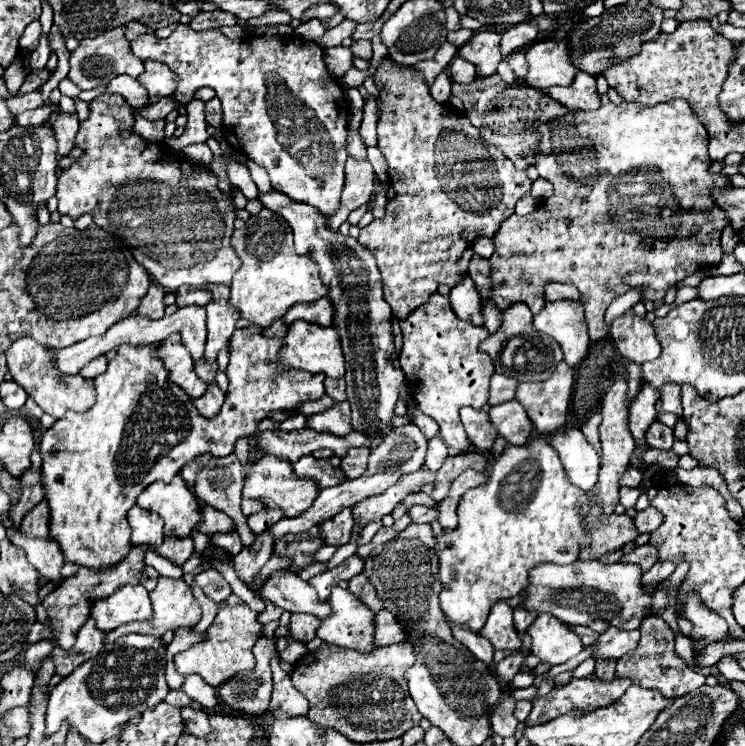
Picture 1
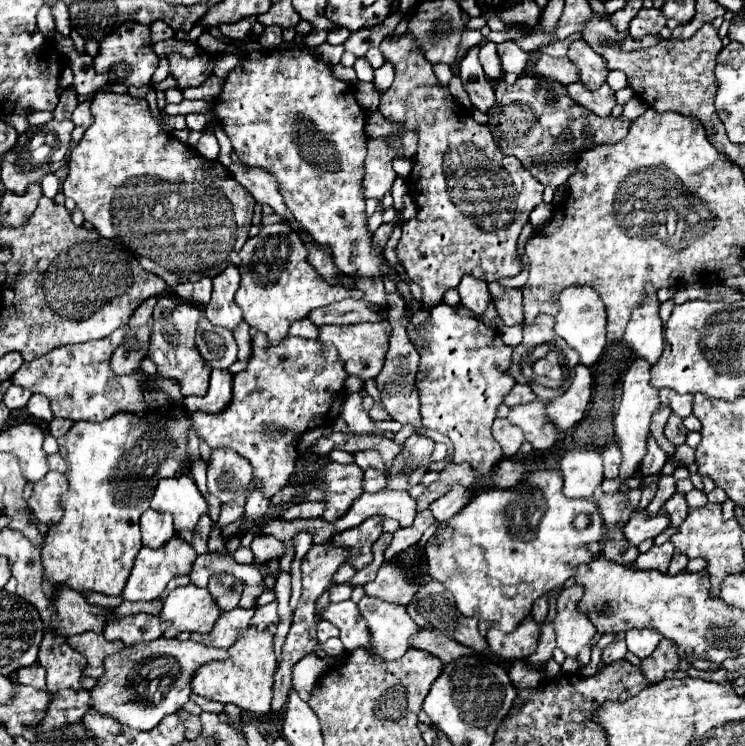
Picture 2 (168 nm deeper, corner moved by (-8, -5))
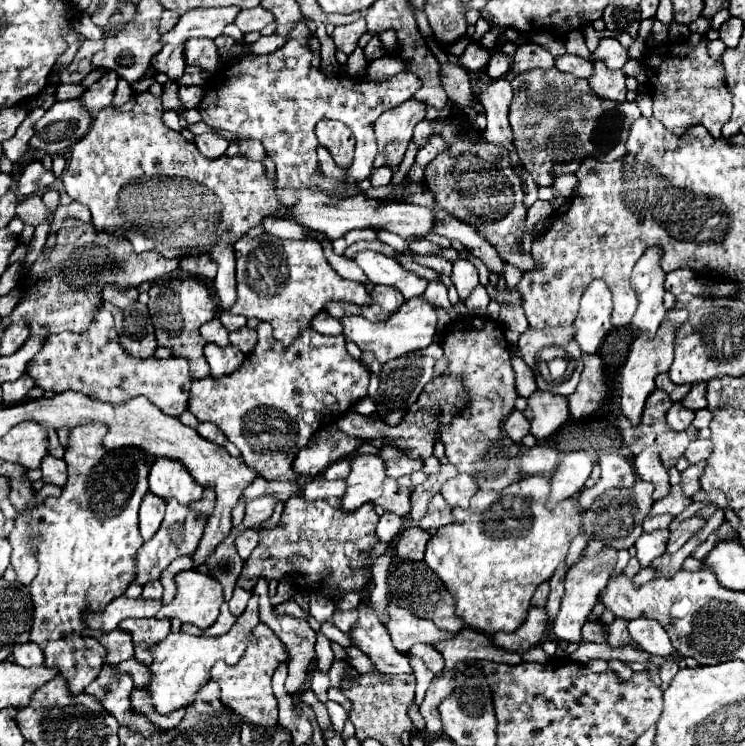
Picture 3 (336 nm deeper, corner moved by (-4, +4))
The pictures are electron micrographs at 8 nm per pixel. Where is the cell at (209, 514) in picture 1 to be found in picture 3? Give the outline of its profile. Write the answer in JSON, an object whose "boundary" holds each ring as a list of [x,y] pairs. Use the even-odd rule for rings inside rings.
{"boundary":[[[396,479],[384,481],[384,491],[380,499],[374,499],[372,505],[380,505],[388,513],[396,513],[398,517],[406,517],[410,513],[410,491],[400,487]]]}

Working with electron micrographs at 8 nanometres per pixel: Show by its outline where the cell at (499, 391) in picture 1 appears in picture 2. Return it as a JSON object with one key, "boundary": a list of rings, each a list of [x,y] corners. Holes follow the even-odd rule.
{"boundary":[[[516,384],[516,386],[510,390],[510,394],[506,396],[504,404],[508,404],[508,406],[518,406],[518,404],[528,404],[528,402],[532,402],[534,398],[536,398],[536,394],[532,392],[532,388],[530,388],[528,384]]]}

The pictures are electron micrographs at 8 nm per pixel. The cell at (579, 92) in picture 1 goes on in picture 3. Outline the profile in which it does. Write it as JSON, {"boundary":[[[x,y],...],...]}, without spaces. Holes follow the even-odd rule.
{"boundary":[[[596,63],[594,73],[588,77],[588,83],[598,97],[610,99],[616,103],[622,103],[626,99],[624,81],[626,81],[626,75],[620,69],[608,71],[608,69],[604,69],[604,63]]]}

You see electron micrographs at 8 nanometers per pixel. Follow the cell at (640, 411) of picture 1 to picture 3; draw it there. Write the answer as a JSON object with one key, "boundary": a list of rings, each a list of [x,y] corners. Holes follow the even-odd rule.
{"boundary":[[[646,447],[640,455],[636,455],[634,469],[640,479],[654,483],[654,495],[652,495],[654,501],[668,493],[668,487],[670,487],[668,473],[666,473],[664,465],[660,463],[660,455],[658,455],[656,447]]]}

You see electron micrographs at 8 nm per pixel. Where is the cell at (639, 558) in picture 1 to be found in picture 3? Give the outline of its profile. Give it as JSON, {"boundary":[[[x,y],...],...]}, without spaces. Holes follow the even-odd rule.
{"boundary":[[[662,529],[662,531],[654,531],[654,533],[642,533],[636,541],[636,557],[640,561],[642,567],[650,567],[652,561],[660,555],[664,555],[666,551],[666,543],[668,543],[670,531]]]}

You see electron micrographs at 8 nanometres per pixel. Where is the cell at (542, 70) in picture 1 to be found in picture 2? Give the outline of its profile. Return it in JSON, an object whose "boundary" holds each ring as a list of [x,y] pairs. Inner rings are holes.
{"boundary":[[[576,40],[572,42],[570,50],[568,50],[568,58],[578,66],[580,70],[580,82],[584,82],[588,88],[600,88],[606,78],[608,78],[608,66],[604,64],[604,58],[596,52],[592,52],[592,48],[584,42],[584,40]]]}

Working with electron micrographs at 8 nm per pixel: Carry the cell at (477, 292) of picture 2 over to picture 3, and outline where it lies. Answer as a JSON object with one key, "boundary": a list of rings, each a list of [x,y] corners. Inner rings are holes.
{"boundary":[[[456,259],[454,269],[452,269],[452,283],[458,289],[460,299],[468,299],[474,287],[478,285],[478,269],[468,261],[468,259]]]}

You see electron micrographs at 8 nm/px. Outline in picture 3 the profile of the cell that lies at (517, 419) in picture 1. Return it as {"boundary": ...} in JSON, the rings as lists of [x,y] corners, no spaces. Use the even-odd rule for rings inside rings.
{"boundary":[[[534,391],[528,397],[524,417],[530,421],[530,433],[538,441],[546,439],[568,419],[568,401],[548,391]]]}

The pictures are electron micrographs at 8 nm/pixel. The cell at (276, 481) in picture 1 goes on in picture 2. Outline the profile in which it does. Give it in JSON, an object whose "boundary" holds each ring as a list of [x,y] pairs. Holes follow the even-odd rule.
{"boundary":[[[328,462],[324,468],[318,470],[312,484],[326,490],[326,510],[322,514],[326,522],[338,520],[352,506],[352,500],[364,494],[362,476],[364,470],[356,464],[344,466],[338,462]]]}

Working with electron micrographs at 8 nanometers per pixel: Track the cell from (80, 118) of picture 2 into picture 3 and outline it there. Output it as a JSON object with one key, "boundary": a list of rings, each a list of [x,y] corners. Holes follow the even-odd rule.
{"boundary":[[[108,71],[108,73],[102,75],[100,81],[94,83],[94,87],[86,89],[86,93],[80,95],[80,101],[86,107],[86,111],[96,113],[96,111],[104,109],[106,105],[110,105],[114,89],[116,89],[116,83],[118,83],[118,75]]]}

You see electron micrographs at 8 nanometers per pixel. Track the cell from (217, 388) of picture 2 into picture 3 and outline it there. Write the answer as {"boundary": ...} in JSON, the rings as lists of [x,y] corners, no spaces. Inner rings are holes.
{"boundary":[[[206,345],[204,355],[206,355],[206,361],[212,369],[214,379],[222,379],[222,377],[230,375],[232,371],[236,371],[240,367],[240,363],[244,361],[244,357],[246,357],[242,351],[238,351],[232,345],[226,347],[226,349],[220,349],[216,345]]]}

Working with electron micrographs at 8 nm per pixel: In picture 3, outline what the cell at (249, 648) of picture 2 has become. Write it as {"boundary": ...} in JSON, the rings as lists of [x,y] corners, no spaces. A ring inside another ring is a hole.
{"boundary":[[[264,623],[256,625],[252,633],[254,633],[254,641],[248,643],[248,649],[242,655],[242,659],[232,667],[226,663],[216,663],[210,675],[212,675],[212,681],[220,685],[220,701],[226,707],[246,717],[246,721],[254,725],[270,727],[270,725],[276,725],[278,721],[278,703],[272,693],[272,673],[282,661],[288,659],[288,655],[286,655],[284,643]]]}

